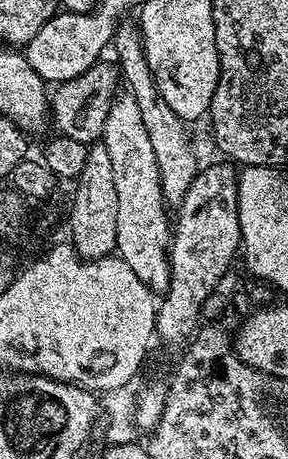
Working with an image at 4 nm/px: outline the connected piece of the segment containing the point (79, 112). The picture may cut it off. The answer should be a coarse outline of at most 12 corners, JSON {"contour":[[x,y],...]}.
{"contour":[[114,64],[60,81],[49,97],[58,132],[88,147],[121,88]]}

